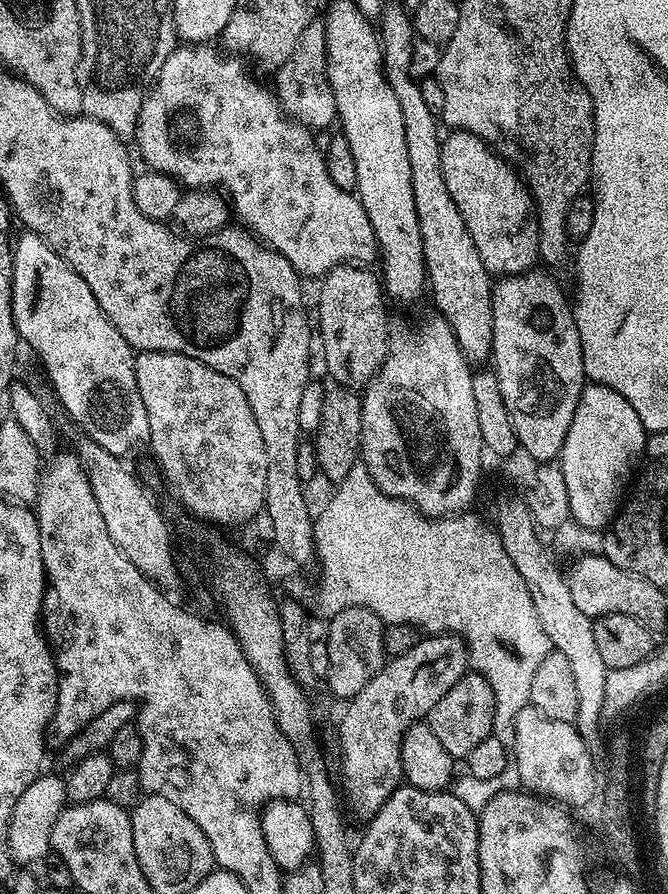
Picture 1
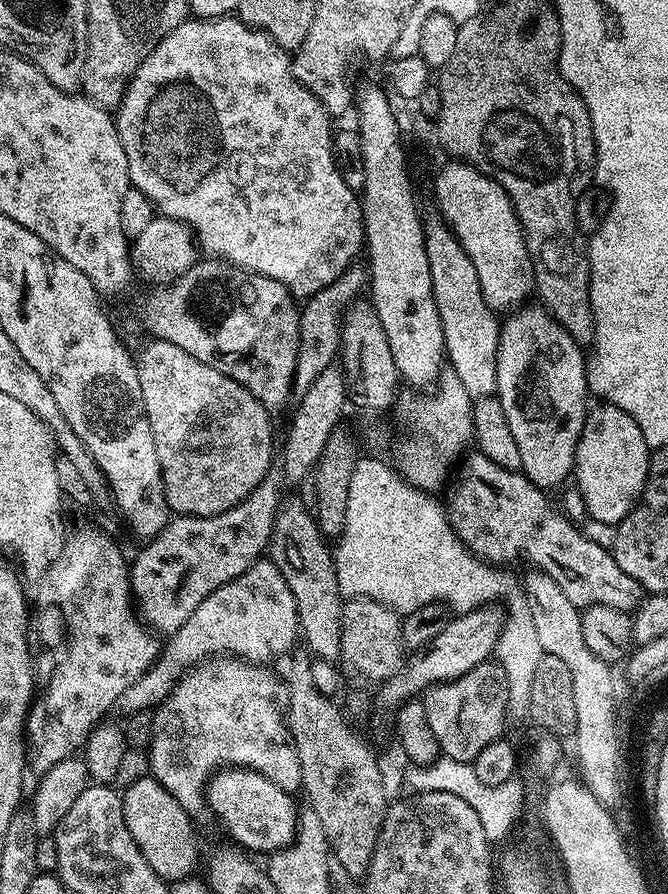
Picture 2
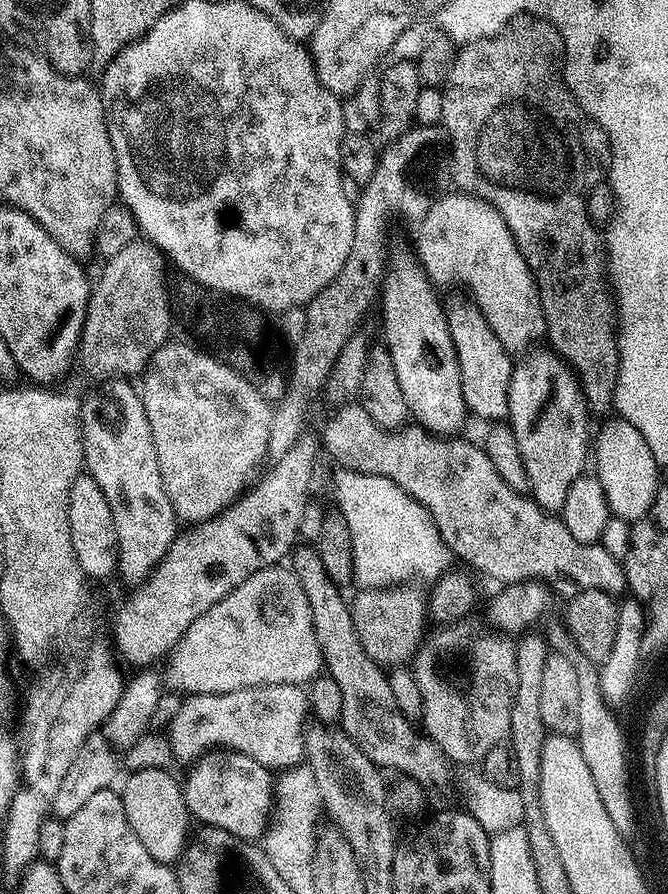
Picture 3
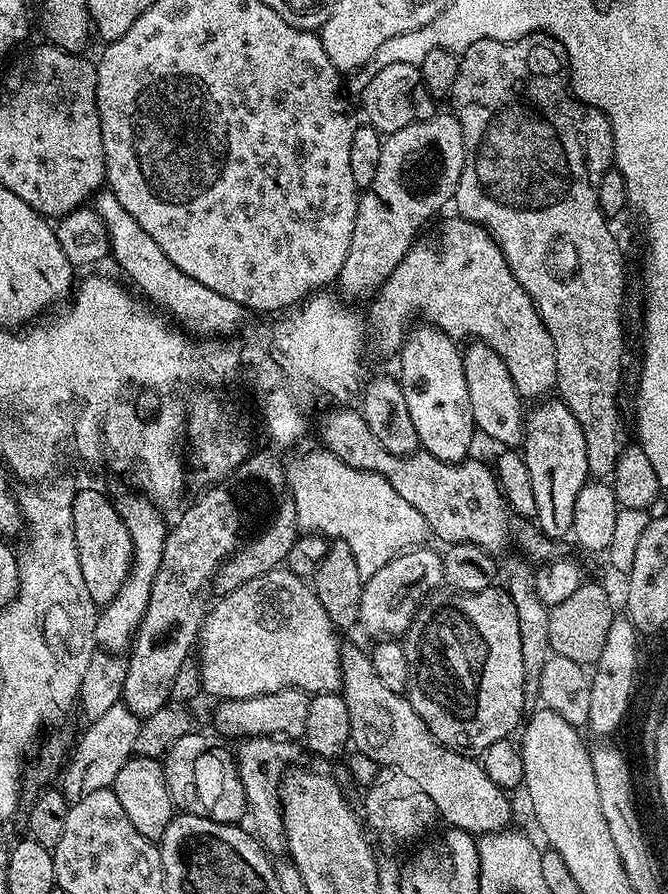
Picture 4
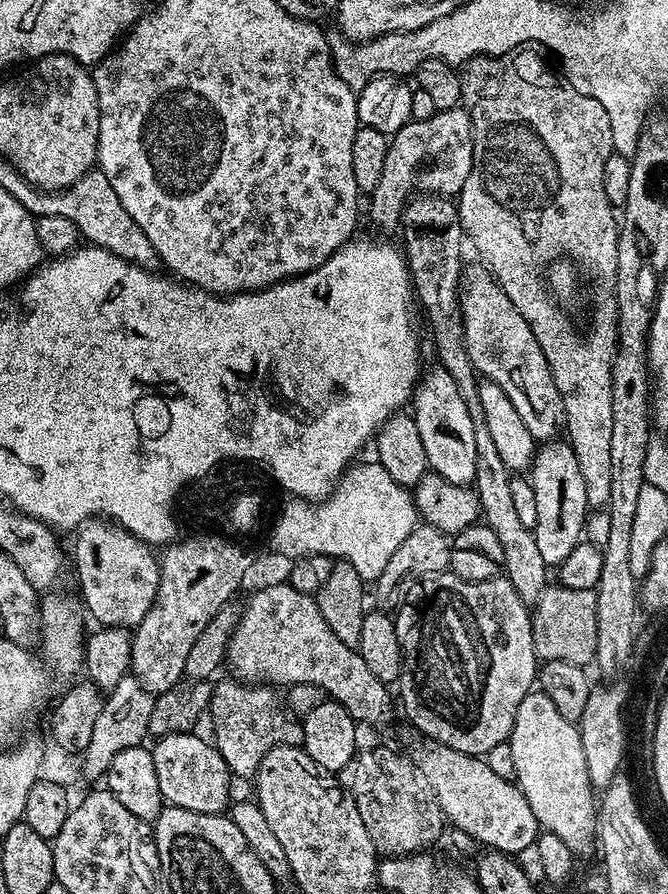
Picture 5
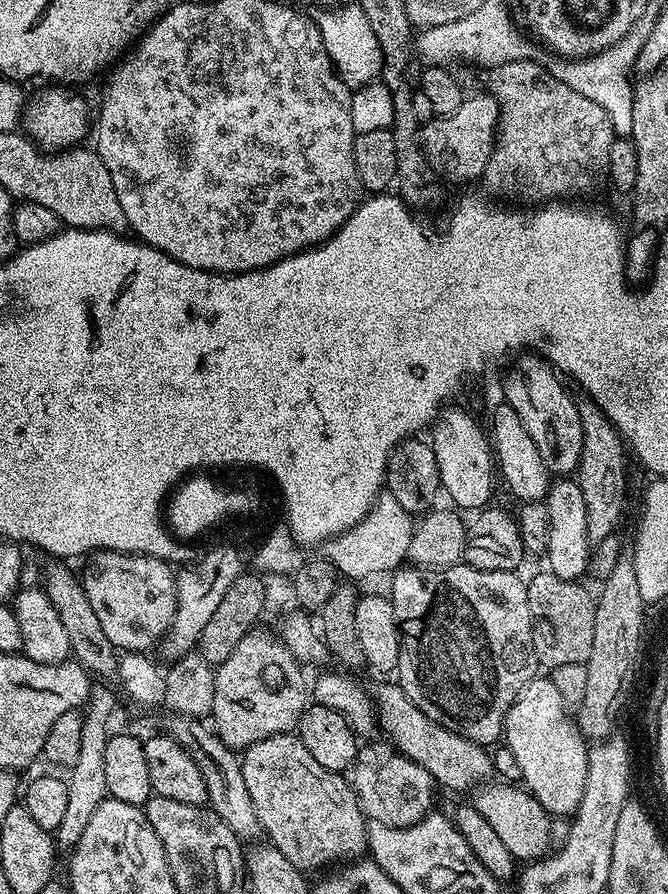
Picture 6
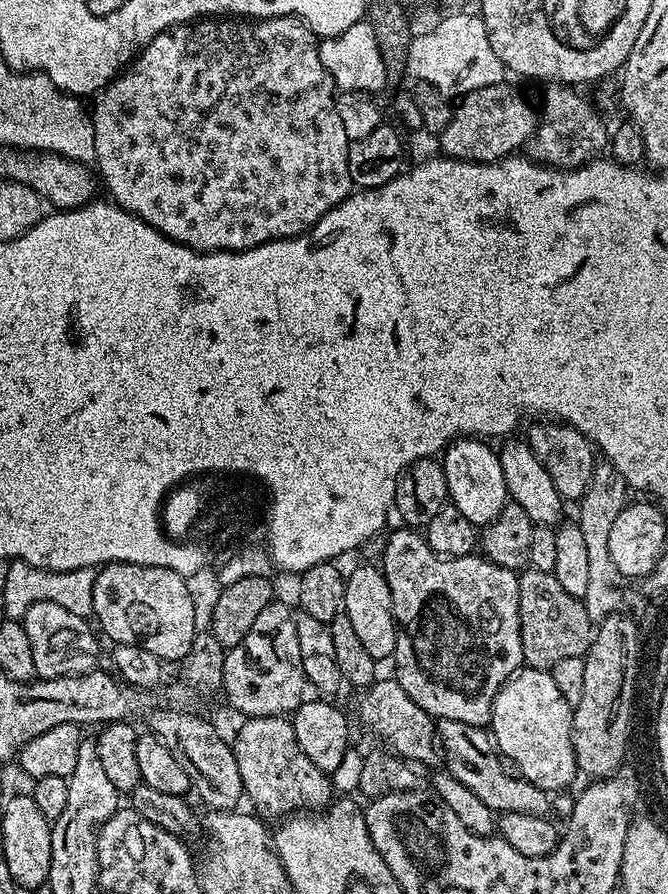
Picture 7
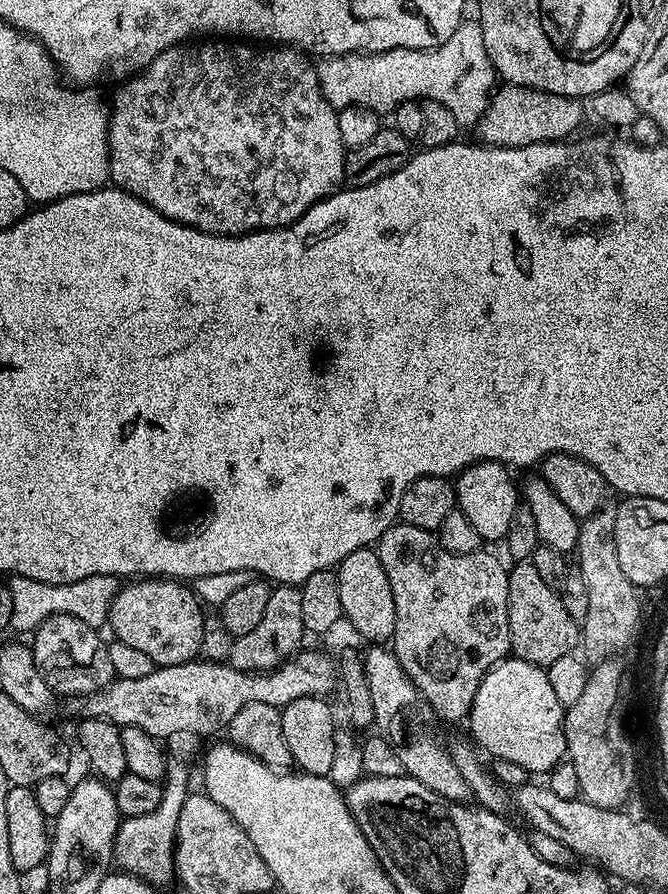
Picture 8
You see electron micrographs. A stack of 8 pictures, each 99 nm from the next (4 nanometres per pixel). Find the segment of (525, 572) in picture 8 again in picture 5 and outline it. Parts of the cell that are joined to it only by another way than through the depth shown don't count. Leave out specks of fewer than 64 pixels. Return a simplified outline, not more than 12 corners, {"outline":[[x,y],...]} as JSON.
{"outline":[[558,582],[534,605],[541,661],[588,666],[598,598]]}

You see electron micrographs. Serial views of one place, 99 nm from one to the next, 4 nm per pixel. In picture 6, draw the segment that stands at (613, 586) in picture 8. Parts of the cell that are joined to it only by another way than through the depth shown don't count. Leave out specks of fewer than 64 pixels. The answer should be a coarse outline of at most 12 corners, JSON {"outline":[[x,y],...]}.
{"outline":[[591,402],[580,404],[574,476],[593,545],[624,512],[626,448]]}

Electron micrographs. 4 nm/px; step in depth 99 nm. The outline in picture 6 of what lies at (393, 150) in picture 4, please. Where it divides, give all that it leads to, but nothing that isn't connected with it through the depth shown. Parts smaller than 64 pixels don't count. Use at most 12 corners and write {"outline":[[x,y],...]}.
{"outline":[[469,95],[453,116],[423,125],[419,141],[448,180],[479,181],[500,107]]}

